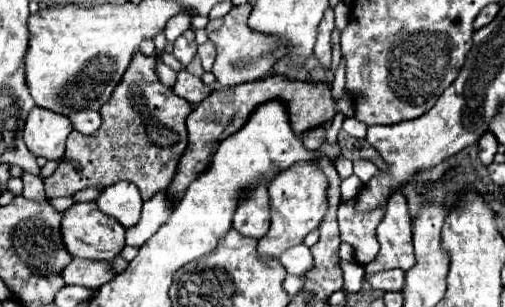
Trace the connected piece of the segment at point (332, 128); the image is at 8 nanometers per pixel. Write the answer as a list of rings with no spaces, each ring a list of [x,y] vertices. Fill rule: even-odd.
[[[337,113],[337,115],[333,117],[333,121],[327,123],[327,141],[329,141],[329,143],[335,143],[335,141],[337,141],[337,133],[339,133],[339,129],[341,129],[343,119],[345,119],[343,113]]]

